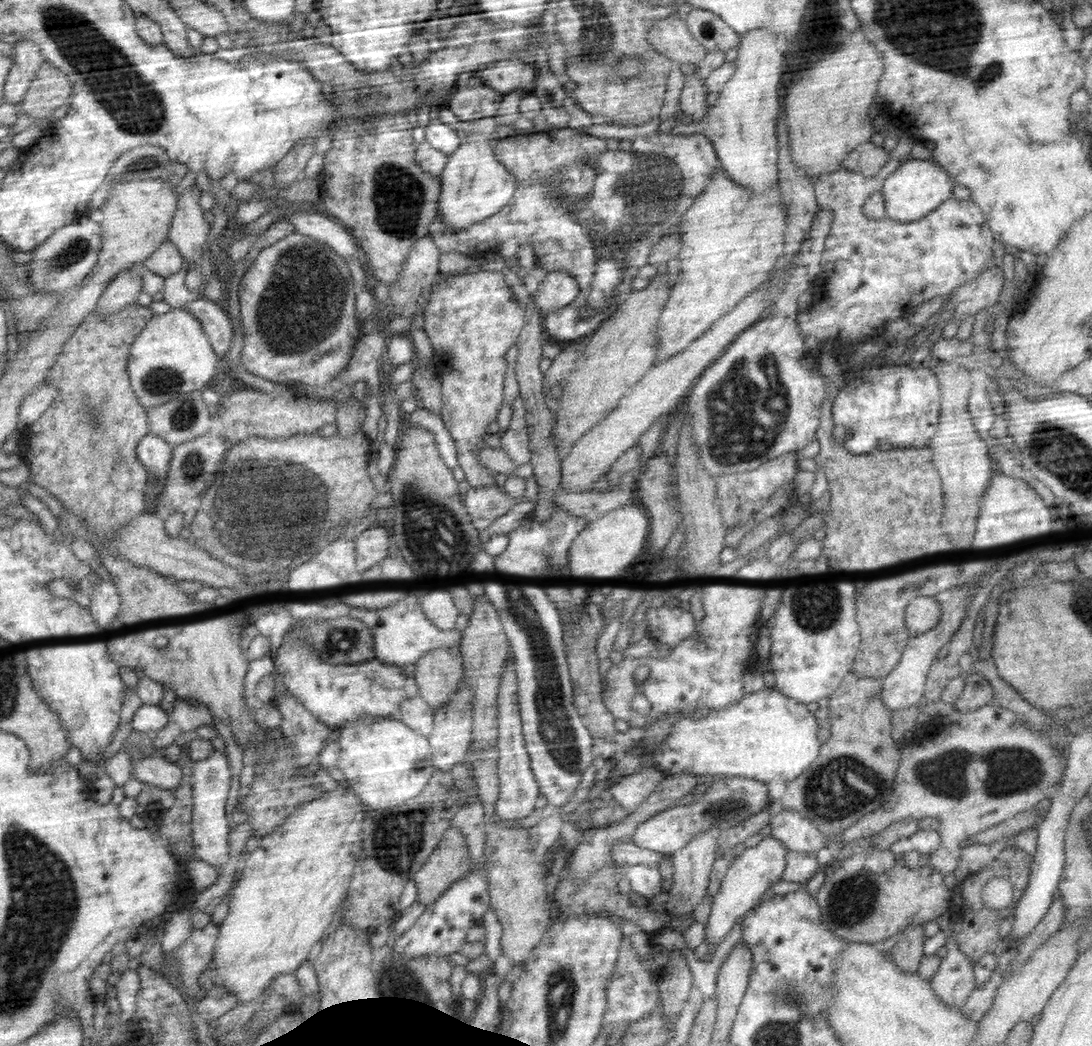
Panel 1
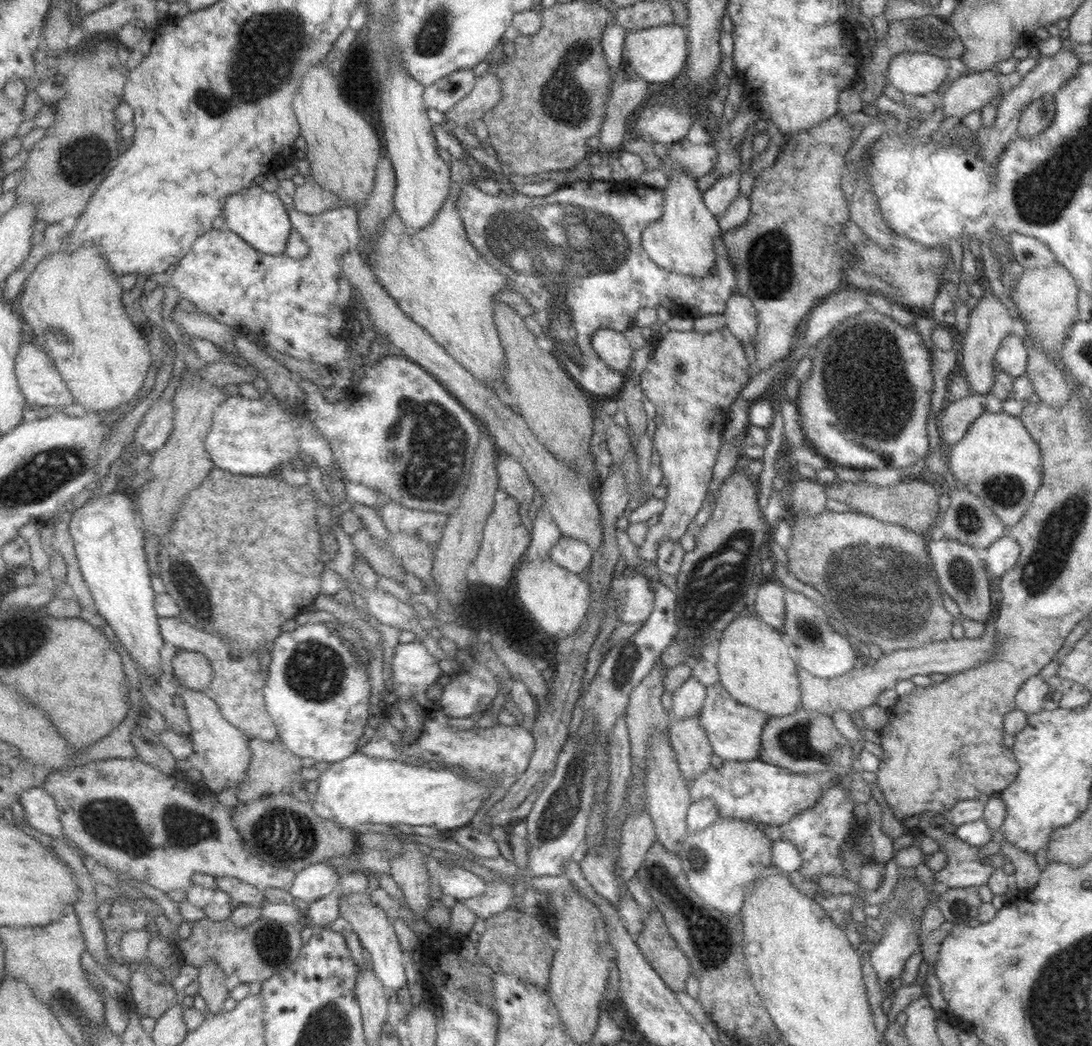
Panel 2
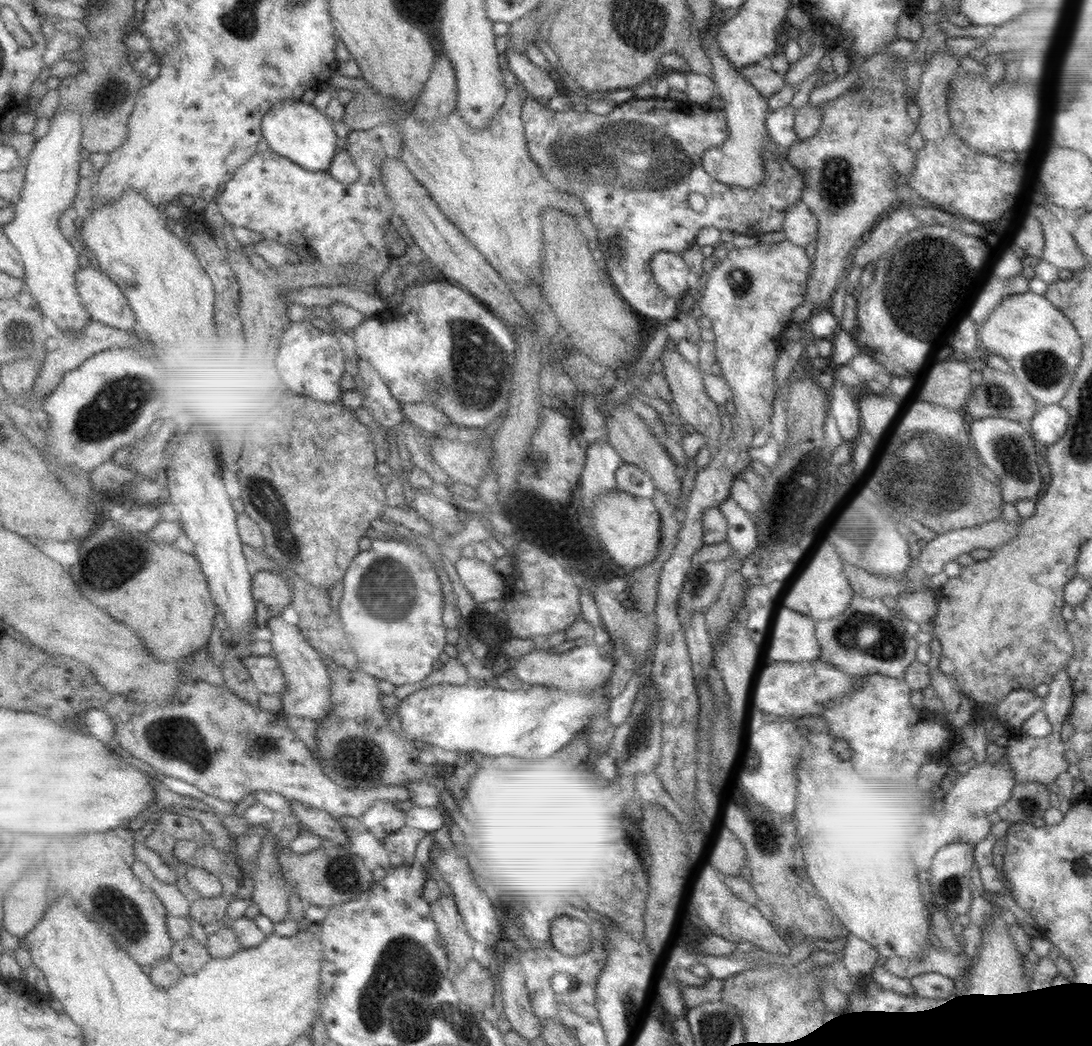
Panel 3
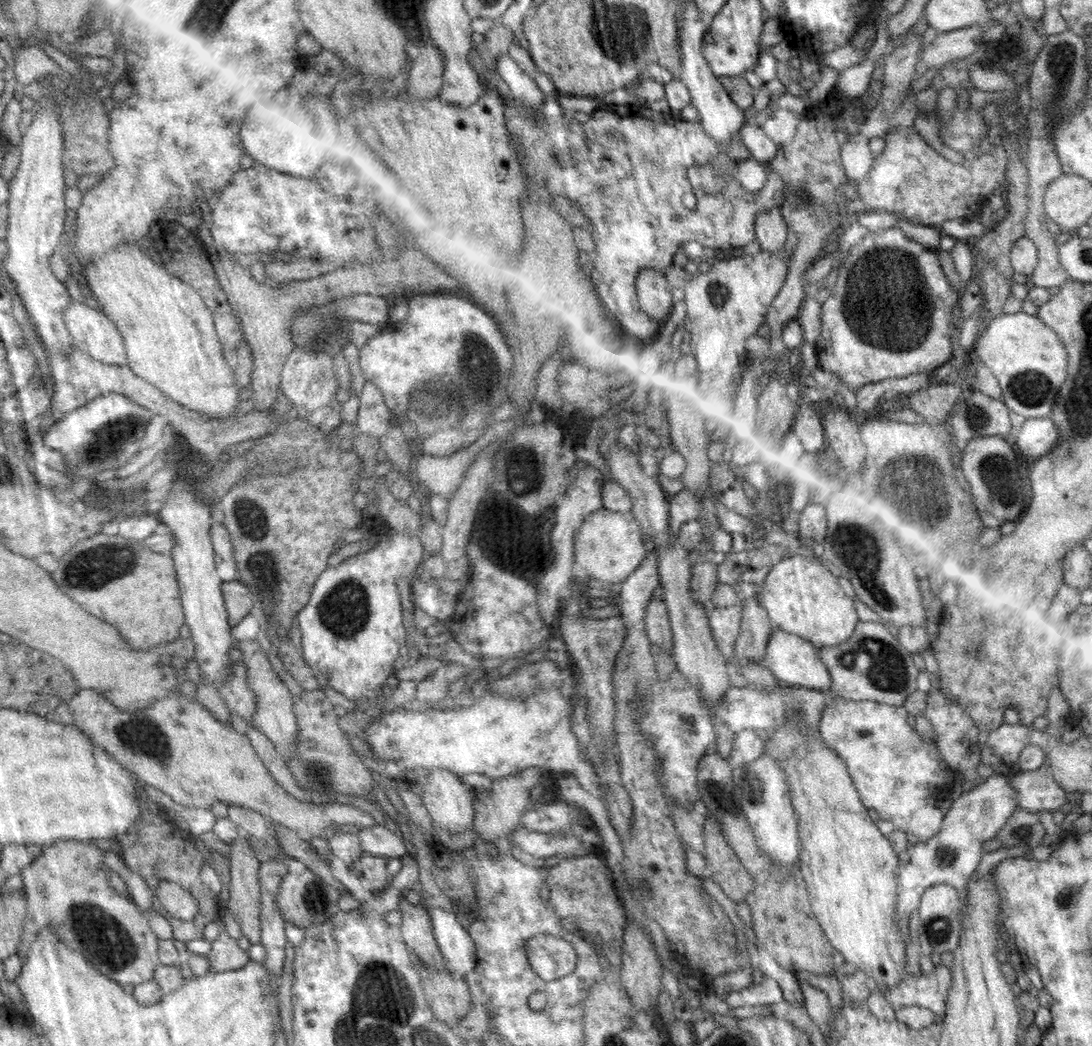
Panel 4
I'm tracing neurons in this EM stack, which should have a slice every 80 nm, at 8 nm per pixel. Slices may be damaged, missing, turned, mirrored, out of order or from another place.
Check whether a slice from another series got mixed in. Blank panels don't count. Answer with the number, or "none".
none

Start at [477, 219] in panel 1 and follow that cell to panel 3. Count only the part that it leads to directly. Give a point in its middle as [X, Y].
[737, 163]

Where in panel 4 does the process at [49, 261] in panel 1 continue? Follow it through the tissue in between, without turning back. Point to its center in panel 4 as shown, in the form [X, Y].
[1089, 260]

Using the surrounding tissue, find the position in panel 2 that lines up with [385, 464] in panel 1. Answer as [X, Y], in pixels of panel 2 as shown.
[768, 523]

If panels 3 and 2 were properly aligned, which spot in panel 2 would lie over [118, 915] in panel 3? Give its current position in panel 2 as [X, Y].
[69, 1011]

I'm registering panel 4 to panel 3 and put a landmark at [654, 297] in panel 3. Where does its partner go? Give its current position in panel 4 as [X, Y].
[638, 312]

